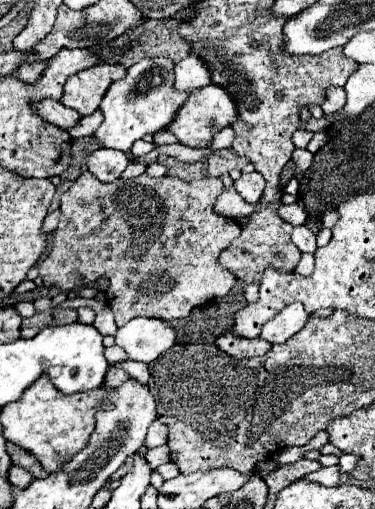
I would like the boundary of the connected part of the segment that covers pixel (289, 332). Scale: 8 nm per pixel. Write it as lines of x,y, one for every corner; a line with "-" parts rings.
300,302
288,304
284,310
280,310
272,320
268,320
262,326
260,338
268,340
270,344
284,344
288,338
292,338
296,332
304,328
306,320
308,314

